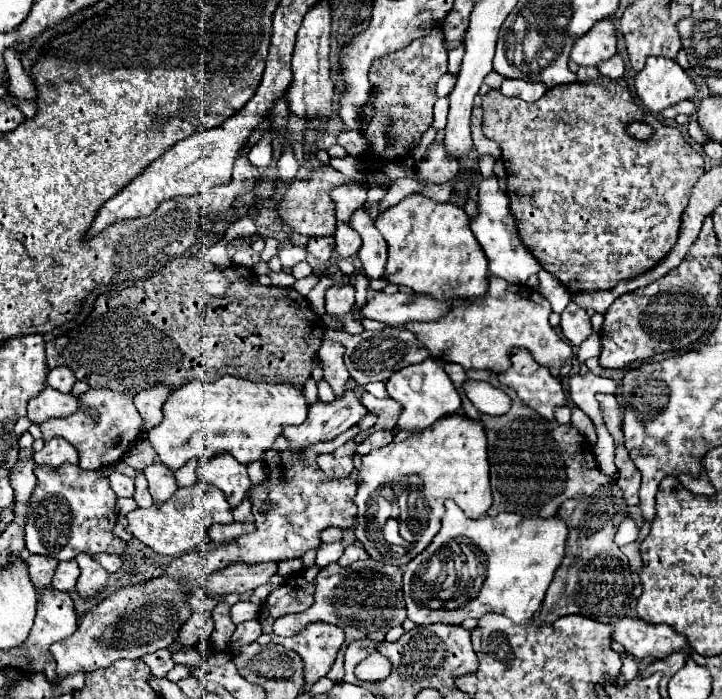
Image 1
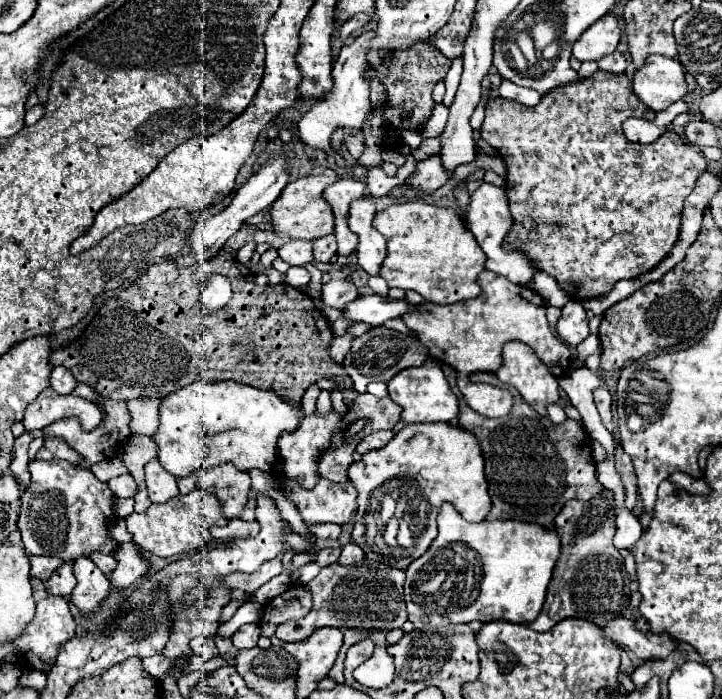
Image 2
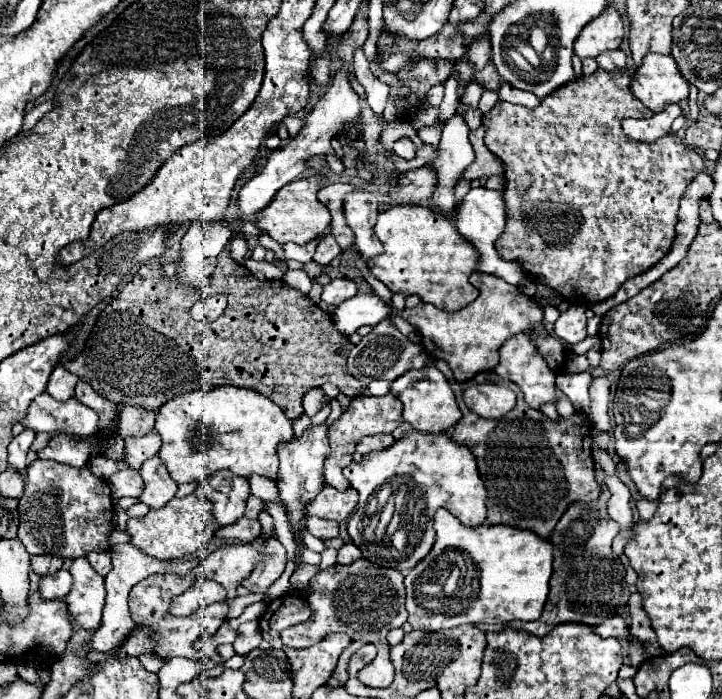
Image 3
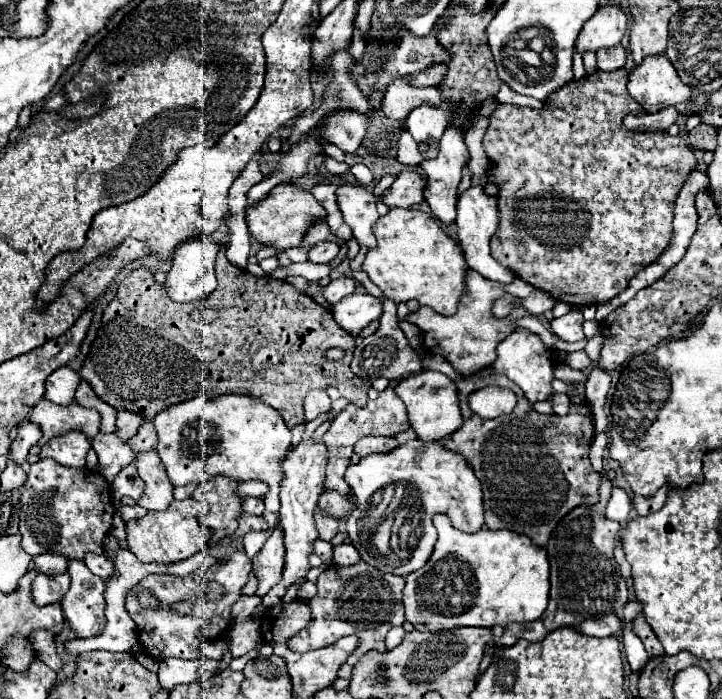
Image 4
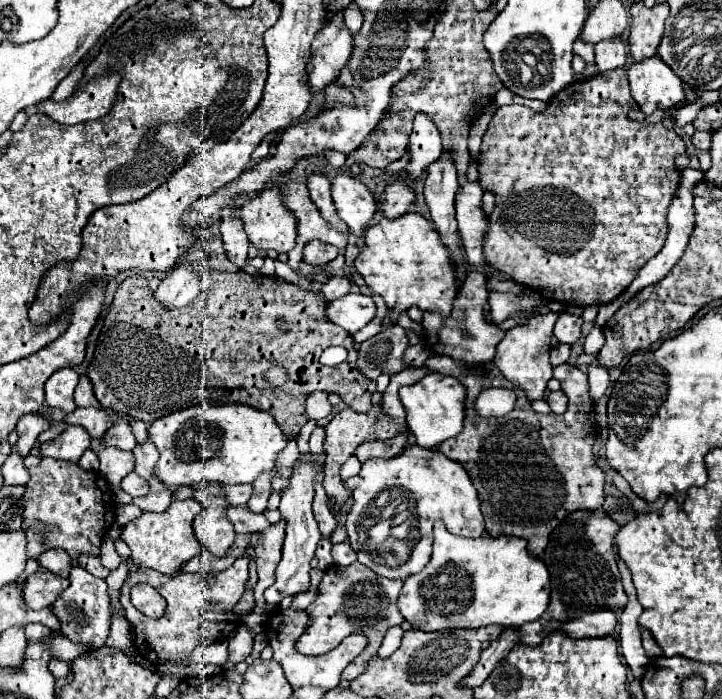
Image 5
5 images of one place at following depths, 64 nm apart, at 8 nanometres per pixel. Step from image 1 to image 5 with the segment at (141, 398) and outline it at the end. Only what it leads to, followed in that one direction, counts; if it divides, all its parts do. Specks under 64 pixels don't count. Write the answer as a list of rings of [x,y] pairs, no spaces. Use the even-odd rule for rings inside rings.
[[[118,416],[116,420],[118,424],[114,424],[110,428],[110,432],[104,436],[102,444],[104,446],[114,446],[118,450],[132,450],[136,440],[132,436],[132,430],[130,430],[130,424],[128,424],[128,416]]]

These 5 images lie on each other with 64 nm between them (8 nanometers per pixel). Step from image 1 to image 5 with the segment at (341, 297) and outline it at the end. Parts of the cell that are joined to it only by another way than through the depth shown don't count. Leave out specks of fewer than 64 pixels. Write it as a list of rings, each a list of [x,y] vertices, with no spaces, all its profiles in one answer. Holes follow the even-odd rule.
[[[330,276],[320,292],[326,296],[326,300],[346,296],[350,292],[350,280],[346,276]]]

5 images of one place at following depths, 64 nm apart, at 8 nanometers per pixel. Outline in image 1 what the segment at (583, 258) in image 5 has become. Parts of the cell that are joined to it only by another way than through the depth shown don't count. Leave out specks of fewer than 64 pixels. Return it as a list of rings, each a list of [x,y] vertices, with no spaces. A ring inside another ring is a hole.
[[[600,78],[596,84],[562,84],[556,88],[550,88],[538,102],[534,104],[526,104],[520,98],[508,98],[504,96],[500,90],[490,90],[486,94],[486,98],[482,100],[482,108],[484,108],[484,122],[482,122],[482,132],[486,138],[494,140],[500,150],[502,150],[502,162],[506,166],[506,194],[510,198],[510,210],[516,218],[518,224],[518,236],[524,242],[524,246],[528,246],[528,250],[534,254],[534,258],[540,262],[540,266],[550,272],[552,276],[556,276],[562,286],[572,292],[596,292],[596,290],[610,290],[614,288],[620,280],[626,278],[636,278],[640,274],[644,274],[646,270],[650,270],[654,264],[658,264],[676,244],[678,240],[678,230],[680,230],[680,222],[682,222],[682,212],[688,204],[688,198],[692,194],[692,188],[696,184],[696,180],[704,174],[704,158],[698,154],[698,150],[688,144],[678,128],[672,126],[664,126],[662,122],[658,122],[658,118],[652,112],[642,110],[630,90],[620,82],[620,80],[608,80],[608,78]],[[632,120],[642,120],[648,122],[654,128],[654,136],[646,142],[640,142],[632,136],[628,136],[626,132],[626,124]]]

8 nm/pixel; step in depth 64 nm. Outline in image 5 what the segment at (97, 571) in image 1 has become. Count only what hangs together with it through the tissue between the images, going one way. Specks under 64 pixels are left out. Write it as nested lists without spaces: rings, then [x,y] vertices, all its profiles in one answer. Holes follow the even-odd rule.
[[[72,566],[70,570],[70,586],[58,600],[52,604],[52,612],[56,612],[56,618],[60,620],[60,634],[70,638],[76,644],[86,644],[90,652],[96,648],[102,648],[106,638],[108,638],[108,628],[110,628],[110,598],[106,590],[106,582],[100,578],[94,578],[90,572],[86,572],[80,566]]]

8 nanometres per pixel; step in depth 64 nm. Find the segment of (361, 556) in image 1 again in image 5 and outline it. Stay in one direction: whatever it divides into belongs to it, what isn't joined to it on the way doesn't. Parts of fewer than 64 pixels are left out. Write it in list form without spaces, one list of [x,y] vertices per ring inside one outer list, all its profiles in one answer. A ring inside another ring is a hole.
[[[348,542],[332,544],[332,558],[338,566],[350,566],[352,562],[356,562],[356,552],[350,548]]]

